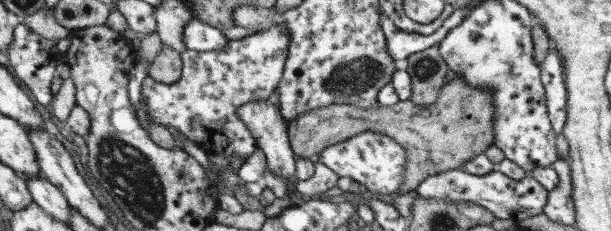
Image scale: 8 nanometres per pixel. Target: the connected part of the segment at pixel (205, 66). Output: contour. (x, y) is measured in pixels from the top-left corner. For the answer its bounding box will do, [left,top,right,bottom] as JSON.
[141,25,289,162]

